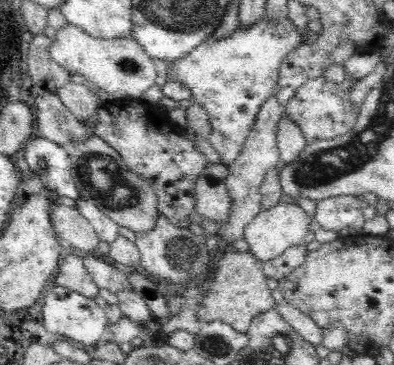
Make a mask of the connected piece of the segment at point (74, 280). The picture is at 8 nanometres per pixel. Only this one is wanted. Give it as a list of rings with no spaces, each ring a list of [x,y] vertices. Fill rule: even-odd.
[[[69,254],[61,260],[58,267],[57,283],[74,289],[77,293],[93,299],[100,287],[93,281],[88,269],[84,266],[83,255]]]

